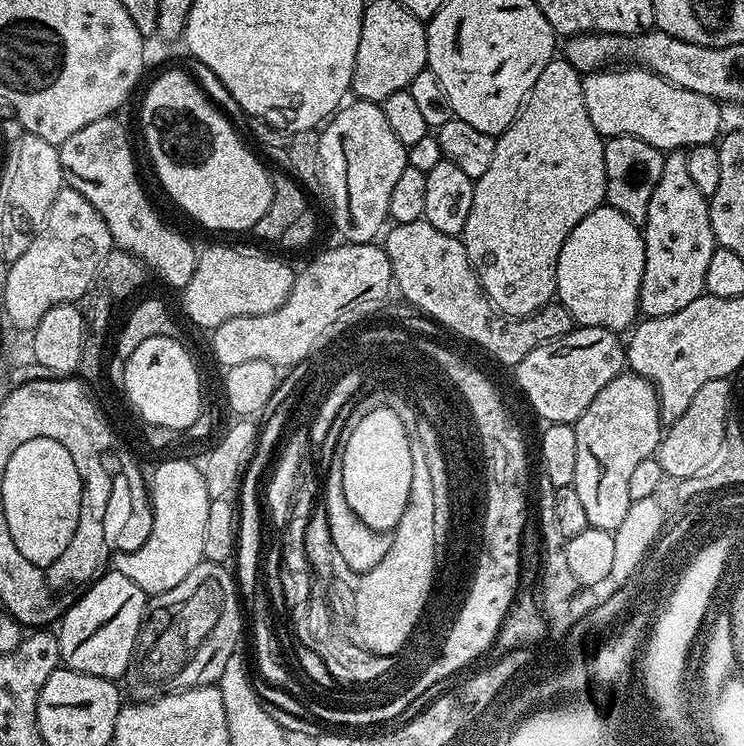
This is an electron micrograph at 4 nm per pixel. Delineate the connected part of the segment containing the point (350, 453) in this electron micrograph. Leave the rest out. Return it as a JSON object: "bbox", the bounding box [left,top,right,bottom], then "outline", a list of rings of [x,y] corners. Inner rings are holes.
{"bbox":[338,408,412,530],"outline":[[[386,408],[360,416],[357,421],[352,424],[346,450],[338,456],[342,462],[346,502],[350,502],[350,510],[354,510],[366,526],[377,530],[395,529],[411,498],[412,464],[406,430],[397,414]]]}

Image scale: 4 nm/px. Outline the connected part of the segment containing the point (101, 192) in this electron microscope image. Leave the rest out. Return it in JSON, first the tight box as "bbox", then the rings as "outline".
{"bbox":[59,116,198,290],"outline":[[[103,116],[90,126],[82,126],[59,146],[60,161],[64,167],[67,187],[78,190],[106,222],[113,245],[121,252],[136,256],[149,273],[161,276],[170,287],[183,290],[194,276],[198,248],[180,232],[164,224],[148,201],[140,176],[136,173],[136,160],[132,157],[132,144],[122,125],[112,116]]]}

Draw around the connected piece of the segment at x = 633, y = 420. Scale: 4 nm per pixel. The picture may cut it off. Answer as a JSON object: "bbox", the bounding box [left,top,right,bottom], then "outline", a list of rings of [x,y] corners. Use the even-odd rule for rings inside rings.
{"bbox":[571,370,662,533],"outline":[[[625,370],[610,382],[606,382],[602,390],[598,390],[598,398],[594,398],[590,406],[586,406],[586,410],[580,415],[574,427],[578,438],[578,462],[574,466],[571,487],[576,489],[578,498],[586,509],[588,527],[613,533],[618,526],[622,526],[622,518],[626,518],[626,510],[630,510],[633,502],[629,493],[629,481],[634,466],[643,459],[651,457],[660,445],[662,421],[656,387],[637,372]]]}

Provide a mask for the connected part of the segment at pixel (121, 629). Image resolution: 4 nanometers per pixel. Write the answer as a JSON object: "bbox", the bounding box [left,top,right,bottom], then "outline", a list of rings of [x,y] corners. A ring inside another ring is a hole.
{"bbox":[58,570,146,681],"outline":[[[108,570],[97,575],[81,592],[84,593],[69,606],[64,621],[62,621],[63,616],[59,621],[59,624],[61,623],[60,628],[58,627],[60,663],[63,667],[75,672],[119,681],[120,675],[123,672],[125,675],[129,671],[134,659],[136,642],[140,634],[140,623],[144,621],[146,611],[146,593],[137,584],[130,582],[130,578],[126,578],[126,574],[115,570]]]}

